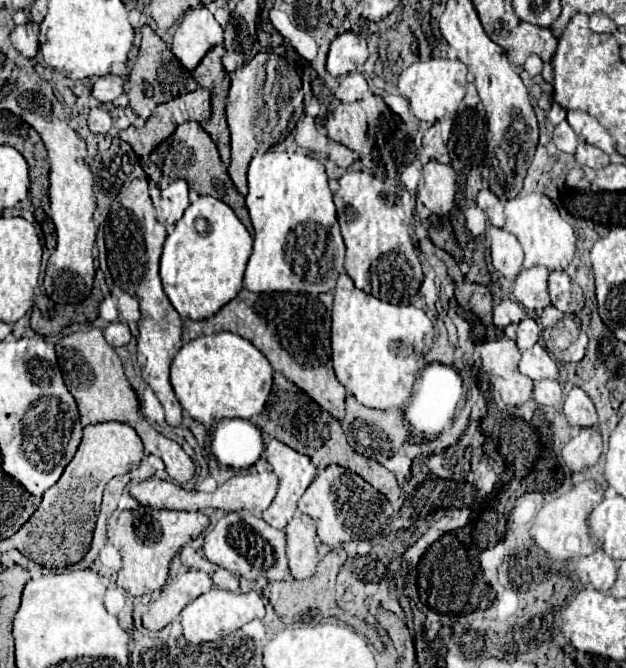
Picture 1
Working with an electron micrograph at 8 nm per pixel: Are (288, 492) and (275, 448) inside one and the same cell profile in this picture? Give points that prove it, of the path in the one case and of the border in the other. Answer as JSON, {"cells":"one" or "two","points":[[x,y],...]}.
{"cells":"one","points":[[286,470]]}

